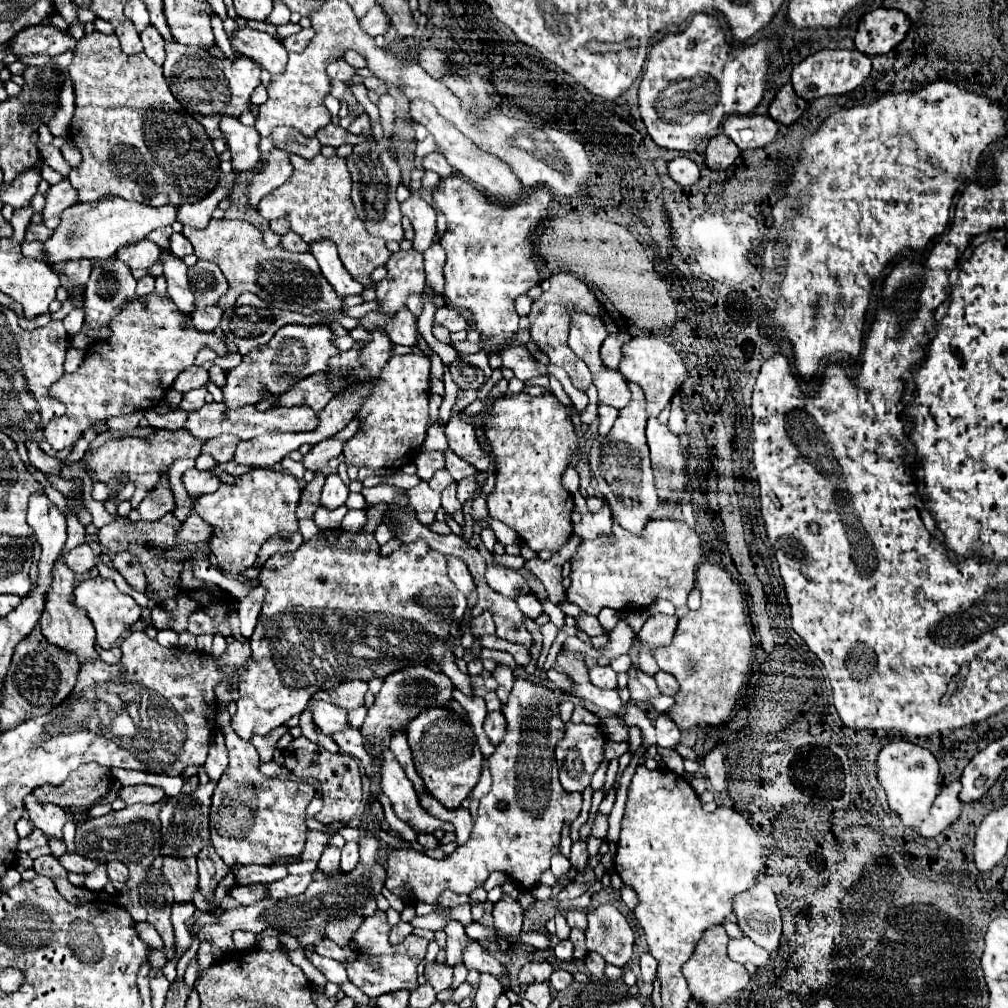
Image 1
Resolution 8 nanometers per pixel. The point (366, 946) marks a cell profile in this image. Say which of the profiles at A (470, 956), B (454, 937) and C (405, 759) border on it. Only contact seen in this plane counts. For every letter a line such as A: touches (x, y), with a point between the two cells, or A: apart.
A: apart
B: apart
C: apart

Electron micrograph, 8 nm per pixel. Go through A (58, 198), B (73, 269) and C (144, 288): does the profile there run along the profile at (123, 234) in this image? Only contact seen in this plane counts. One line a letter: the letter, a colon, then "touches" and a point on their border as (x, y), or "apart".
A: touches (63, 212)
B: touches (71, 260)
C: apart

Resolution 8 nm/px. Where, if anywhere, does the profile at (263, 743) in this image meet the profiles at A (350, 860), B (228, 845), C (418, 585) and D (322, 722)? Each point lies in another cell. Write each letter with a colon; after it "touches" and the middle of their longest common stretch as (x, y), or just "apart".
A: apart
B: touches (256, 751)
C: touches (266, 733)
D: apart

